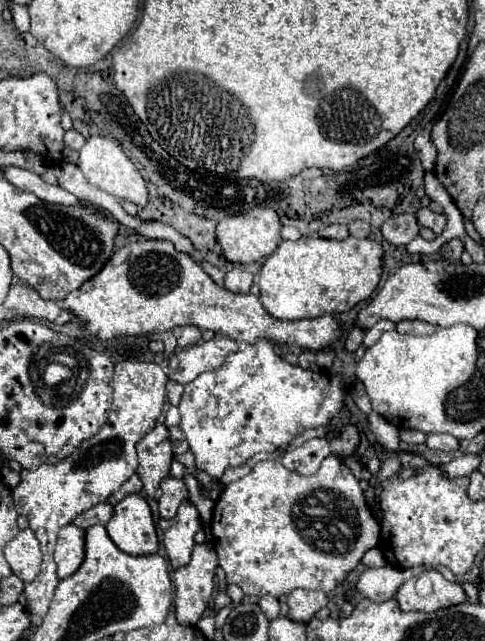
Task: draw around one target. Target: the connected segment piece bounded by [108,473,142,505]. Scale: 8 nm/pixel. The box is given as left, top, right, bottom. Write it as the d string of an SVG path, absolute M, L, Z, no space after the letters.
M134 473L134 475L108 499L108 503L116 505L116 503L120 503L126 495L130 495L130 493L140 493L140 491L142 491L142 481L140 481L140 477Z

